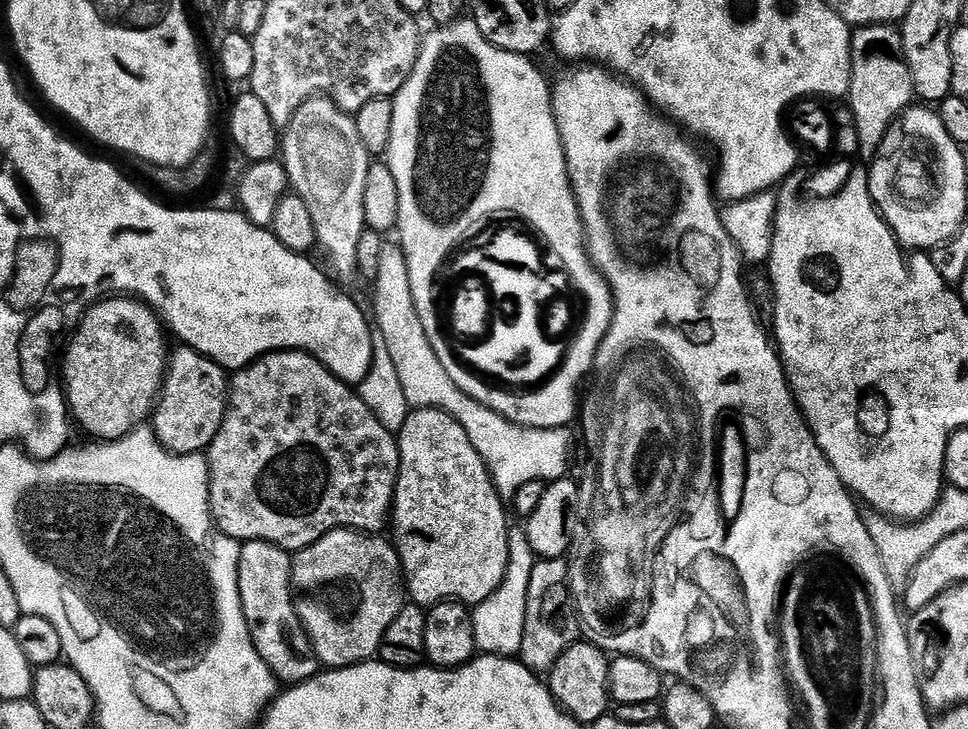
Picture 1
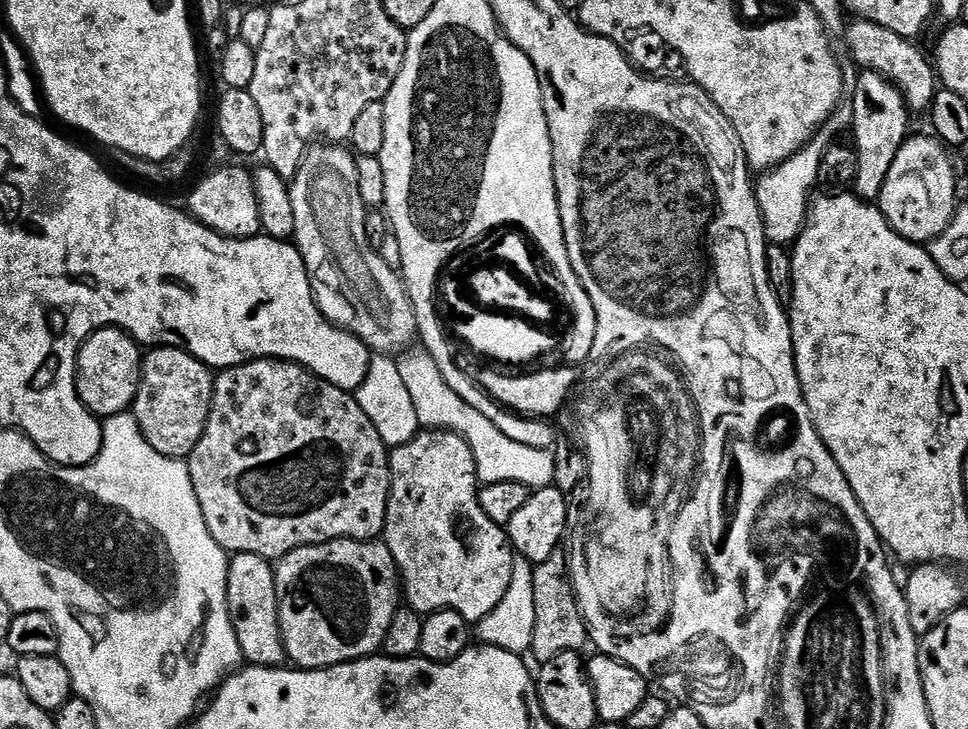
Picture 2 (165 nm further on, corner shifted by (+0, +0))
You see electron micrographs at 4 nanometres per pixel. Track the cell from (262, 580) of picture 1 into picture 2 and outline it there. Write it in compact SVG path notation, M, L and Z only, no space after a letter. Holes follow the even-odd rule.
M235 553L228 562L226 598L228 616L232 619L241 657L258 668L281 667L286 657L276 613L276 574L273 565L258 554Z

